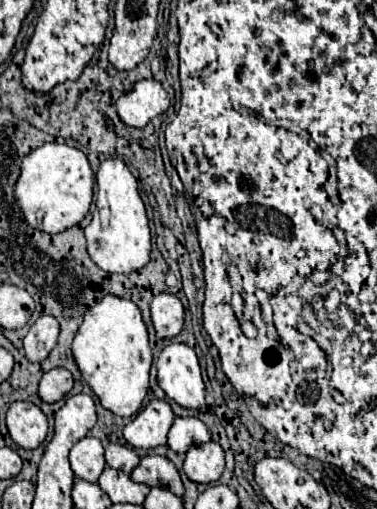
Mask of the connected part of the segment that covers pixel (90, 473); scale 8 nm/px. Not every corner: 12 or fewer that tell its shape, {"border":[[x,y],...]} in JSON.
{"border":[[85,436],[71,448],[75,478],[97,482],[105,468],[103,444]]}

